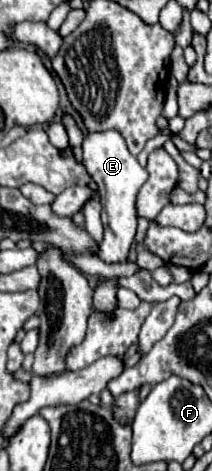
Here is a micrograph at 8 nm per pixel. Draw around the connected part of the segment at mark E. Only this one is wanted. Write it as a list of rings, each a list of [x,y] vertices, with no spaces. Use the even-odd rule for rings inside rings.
[[[115,130],[103,132],[85,132],[83,138],[83,164],[91,178],[99,186],[101,194],[101,220],[103,220],[103,240],[99,242],[99,258],[107,264],[127,262],[131,244],[137,230],[135,214],[135,196],[147,180],[147,170],[137,162],[137,158],[127,150],[123,136]]]

